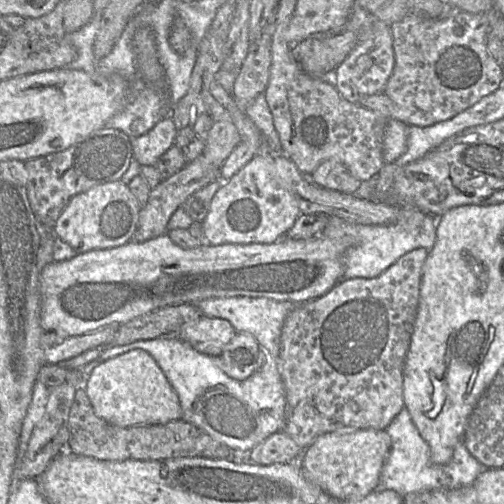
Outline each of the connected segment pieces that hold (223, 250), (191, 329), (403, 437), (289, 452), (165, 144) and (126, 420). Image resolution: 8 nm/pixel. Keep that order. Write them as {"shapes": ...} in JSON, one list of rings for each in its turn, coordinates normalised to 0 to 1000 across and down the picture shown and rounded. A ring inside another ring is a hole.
{"shapes":[[[[327,462],[310,472],[286,478],[258,480],[234,490],[212,494],[188,494],[167,502],[155,502],[145,512],[129,518],[105,518],[97,522],[83,536],[81,542],[81,619],[79,639],[89,659],[111,659],[119,667],[147,667],[179,657],[192,655],[214,645],[240,645],[270,629],[292,623],[304,615],[359,603],[385,603],[399,595],[427,589],[464,589],[464,587],[492,587],[492,589],[526,589],[552,597],[569,597],[579,601],[599,601],[647,583],[661,571],[681,548],[683,534],[683,504],[687,496],[700,482],[696,468],[683,468],[677,472],[655,474],[637,466],[629,466],[615,474],[577,474],[569,466],[558,470],[542,482],[492,482],[492,484],[464,484],[446,482],[438,486],[419,486],[401,480],[395,488],[381,494],[363,494],[349,486],[335,468]]],[[[399,625],[361,643],[345,667],[401,702],[433,708],[468,661],[454,637]]],[[[802,806],[764,851],[776,871],[776,889],[760,925],[750,968],[786,974],[796,982],[875,970],[907,970],[937,960],[964,931],[927,893],[919,875],[901,889],[887,921],[863,921],[855,913],[849,881],[835,867]]],[[[548,857],[506,885],[494,907],[500,921],[540,923],[591,915],[603,891],[563,857]]],[[[331,230],[292,264],[258,272],[264,313],[280,327],[308,329],[315,312],[347,288],[349,272],[347,244]]],[[[282,692],[202,718],[171,750],[165,766],[190,823],[228,845],[325,841],[361,827],[351,780],[304,708]]]]}

